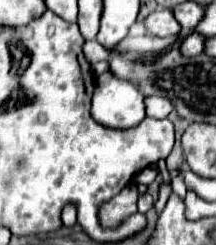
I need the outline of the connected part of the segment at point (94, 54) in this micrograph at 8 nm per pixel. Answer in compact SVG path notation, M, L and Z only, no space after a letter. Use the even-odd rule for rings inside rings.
M96 40L85 41L83 45L83 53L86 60L93 65L100 61L105 61L105 59L108 62L113 55L117 53L117 47L115 47L112 51L107 51Z

